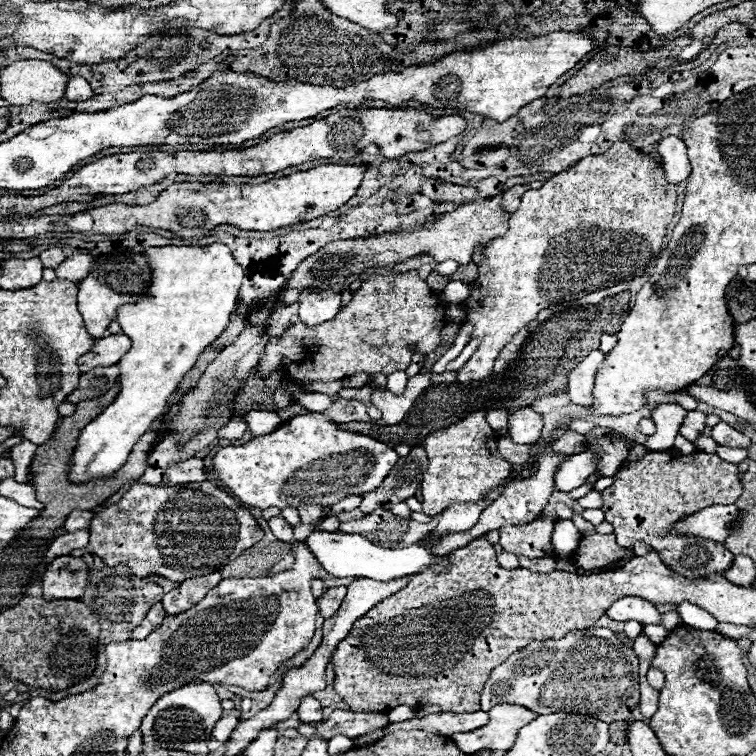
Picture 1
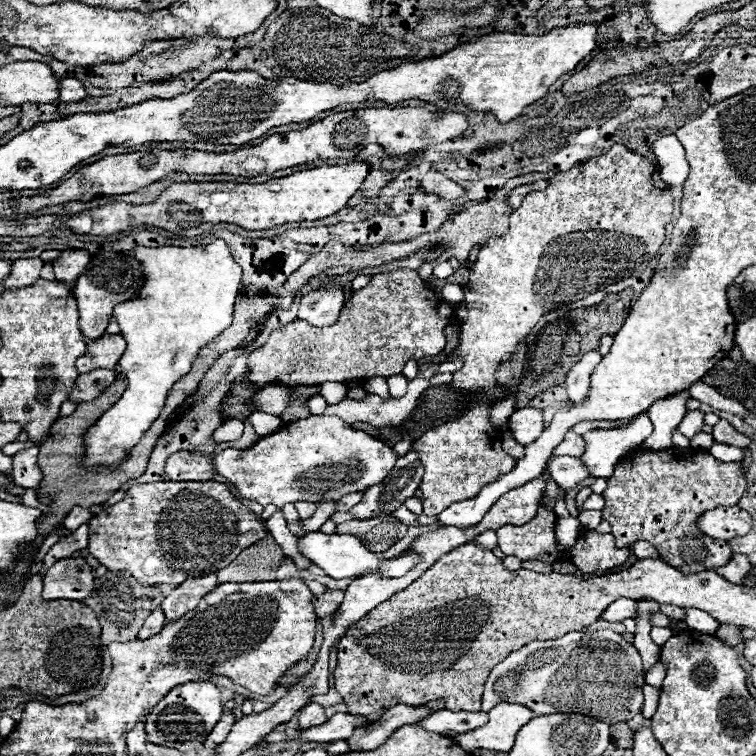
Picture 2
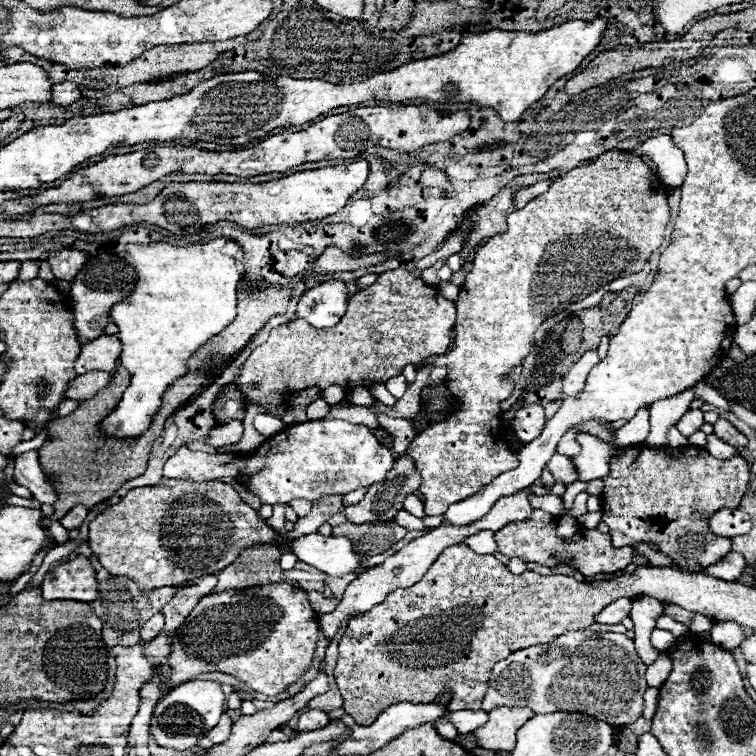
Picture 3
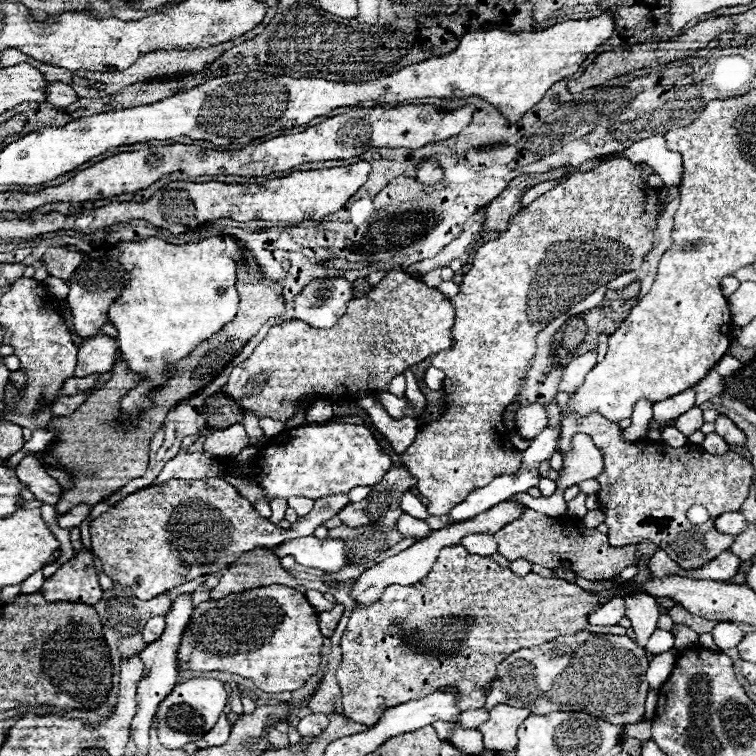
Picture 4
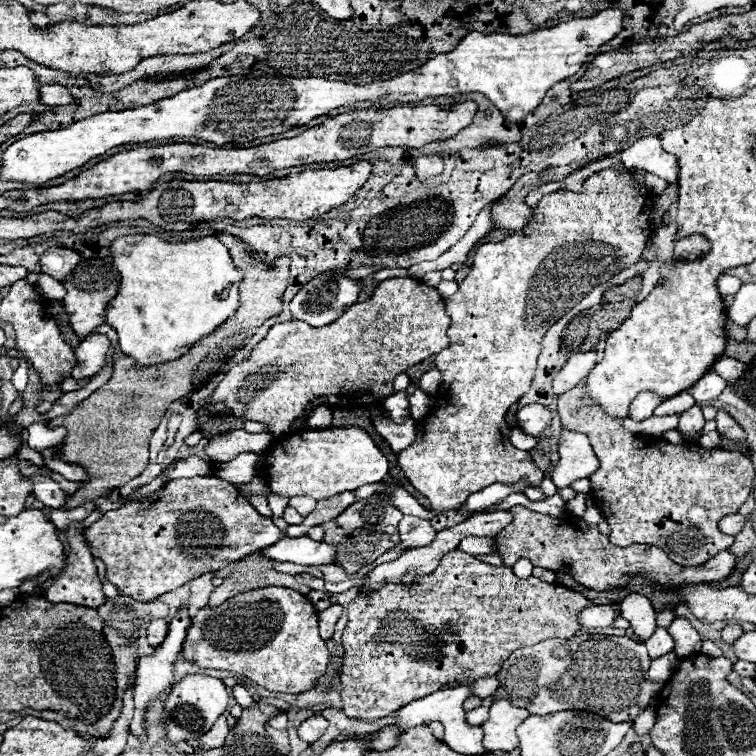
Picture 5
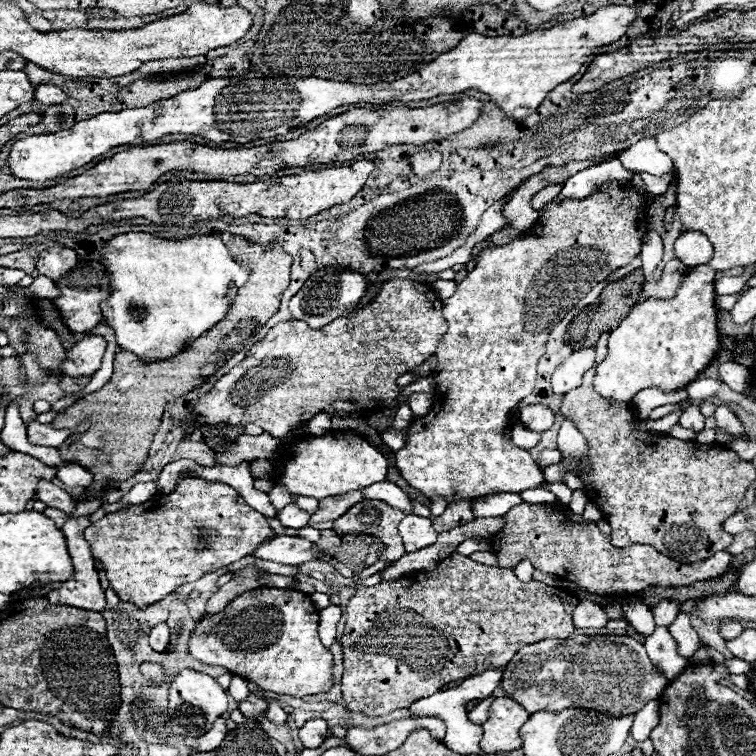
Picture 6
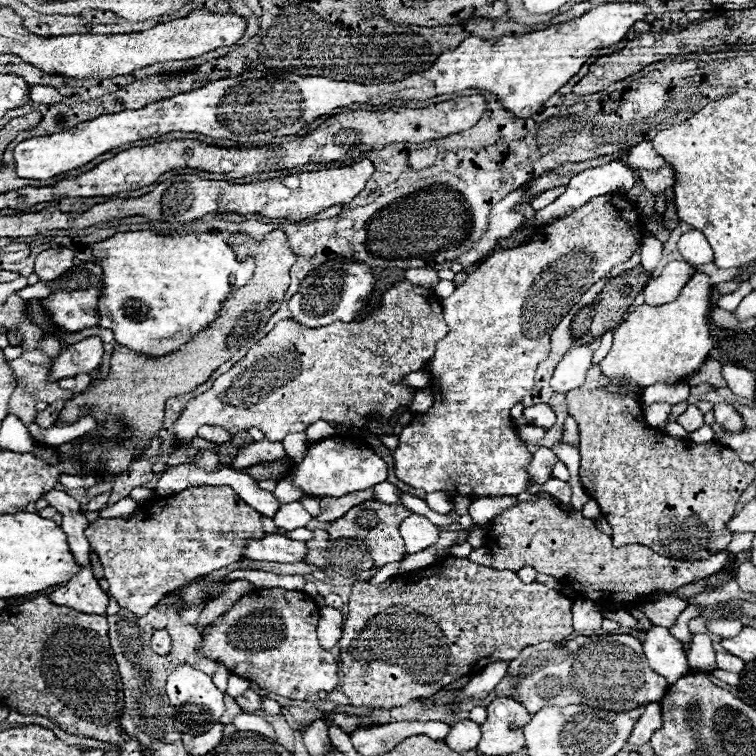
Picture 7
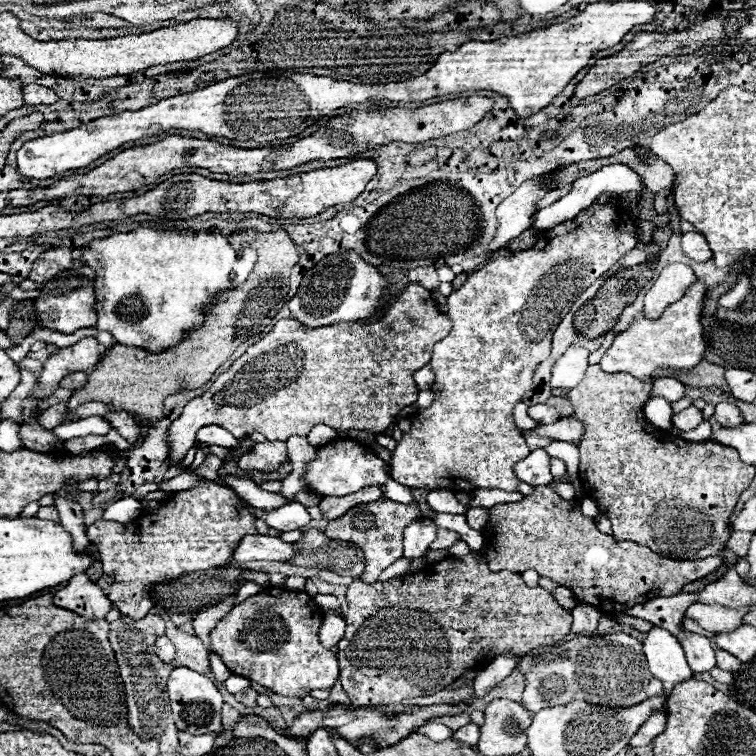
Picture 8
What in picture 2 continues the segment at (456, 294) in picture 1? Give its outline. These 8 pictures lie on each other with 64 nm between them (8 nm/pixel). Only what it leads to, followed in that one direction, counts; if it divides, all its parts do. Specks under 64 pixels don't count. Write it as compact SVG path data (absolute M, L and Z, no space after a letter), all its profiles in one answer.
M446 284L440 296L446 302L462 302L462 298L464 298L464 286L462 284Z

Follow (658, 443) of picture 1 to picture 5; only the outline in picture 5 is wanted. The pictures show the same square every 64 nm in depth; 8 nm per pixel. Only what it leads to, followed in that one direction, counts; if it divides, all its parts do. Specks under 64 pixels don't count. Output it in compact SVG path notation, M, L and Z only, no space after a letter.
M680 392L674 398L668 398L660 406L656 406L654 416L672 416L672 414L682 414L686 408L694 404L694 398L690 392Z

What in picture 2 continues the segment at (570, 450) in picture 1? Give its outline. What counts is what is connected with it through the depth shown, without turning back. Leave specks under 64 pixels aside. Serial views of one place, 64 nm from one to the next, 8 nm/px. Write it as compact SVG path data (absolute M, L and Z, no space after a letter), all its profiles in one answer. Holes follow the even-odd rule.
M569 431L566 433L566 436L564 436L564 440L562 440L562 442L560 442L558 446L556 446L556 450L553 451L553 455L554 456L568 455L574 457L581 457L584 454L584 451L585 442L583 438L576 433ZM571 453L577 454L573 455Z

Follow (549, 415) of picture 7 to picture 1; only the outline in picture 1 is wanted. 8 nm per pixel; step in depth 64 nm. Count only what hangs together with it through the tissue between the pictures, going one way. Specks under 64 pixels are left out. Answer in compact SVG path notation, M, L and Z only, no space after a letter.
M522 408L508 418L508 434L514 444L536 444L542 432L542 416L532 408Z

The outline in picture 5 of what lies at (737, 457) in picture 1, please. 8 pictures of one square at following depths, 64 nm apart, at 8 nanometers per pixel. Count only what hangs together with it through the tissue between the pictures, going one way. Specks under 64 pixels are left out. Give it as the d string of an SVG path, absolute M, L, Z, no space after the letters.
M708 432L708 434L702 434L702 436L700 436L700 446L708 448L708 450L722 448L722 446L720 446L720 442L722 442L722 438L720 438L720 434L718 434L718 432Z

